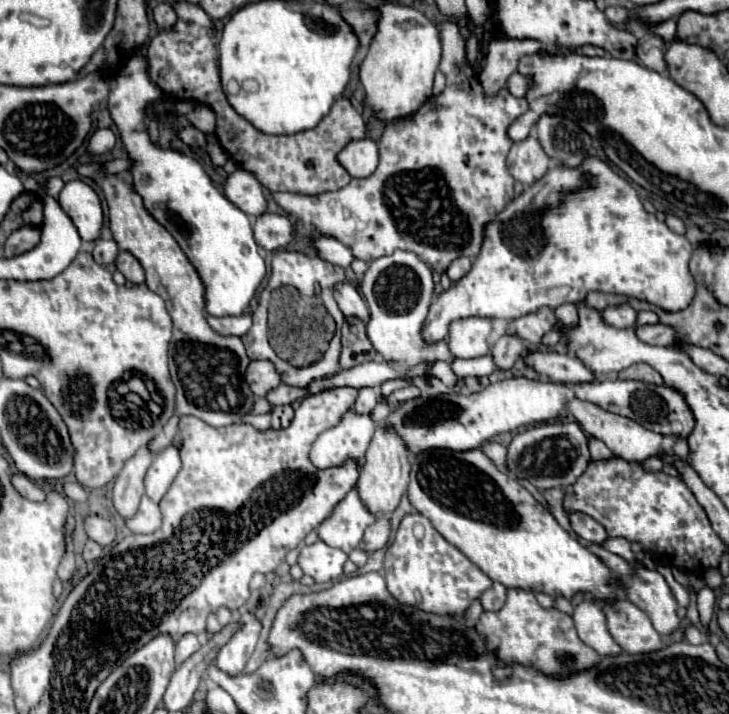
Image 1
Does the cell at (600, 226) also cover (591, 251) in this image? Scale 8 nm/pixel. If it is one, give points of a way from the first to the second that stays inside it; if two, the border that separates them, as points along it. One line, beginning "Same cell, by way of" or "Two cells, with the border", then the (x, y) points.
Same cell, by way of (602, 241)

